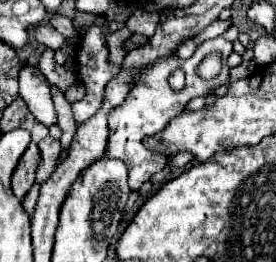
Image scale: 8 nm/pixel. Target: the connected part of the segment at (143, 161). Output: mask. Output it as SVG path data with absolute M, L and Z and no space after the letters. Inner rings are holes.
M213 38L213 40L207 40L203 42L195 54L189 58L189 60L179 60L175 58L175 54L171 54L169 58L163 58L163 62L155 62L153 66L141 70L141 76L135 80L135 86L131 88L129 96L125 98L125 102L121 106L117 106L117 110L113 110L109 114L109 142L107 142L107 150L105 150L105 156L107 158L119 158L123 160L123 164L127 166L129 170L129 188L131 190L139 190L155 172L163 170L165 164L167 164L167 156L165 154L157 154L157 152L151 152L143 146L143 138L145 134L157 134L161 130L167 128L167 124L181 116L185 104L195 98L195 96L207 96L213 88L219 88L227 78L229 78L229 66L227 66L227 56L233 52L231 48L231 42L227 42L225 38ZM209 52L219 52L223 56L223 70L217 78L205 82L201 80L197 74L195 74L195 66L203 60L203 56L207 56ZM181 68L187 76L187 84L181 92L173 92L169 88L169 76L173 70Z

